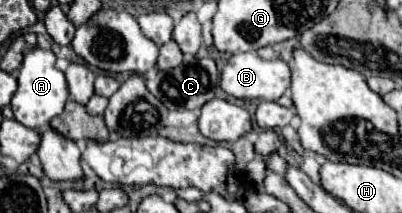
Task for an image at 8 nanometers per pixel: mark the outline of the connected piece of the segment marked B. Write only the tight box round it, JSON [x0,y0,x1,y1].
[221,52,291,100]

